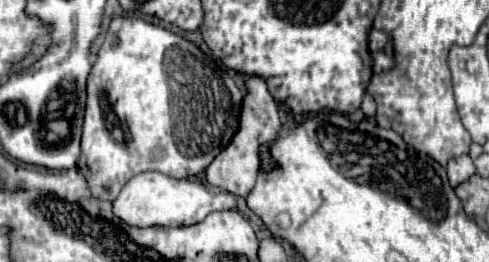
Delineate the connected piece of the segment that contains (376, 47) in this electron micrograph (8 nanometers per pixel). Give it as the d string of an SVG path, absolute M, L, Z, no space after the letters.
M371 29L369 31L369 49L373 53L385 51L387 49L387 43L389 43L389 35L385 31L377 31L377 29Z

